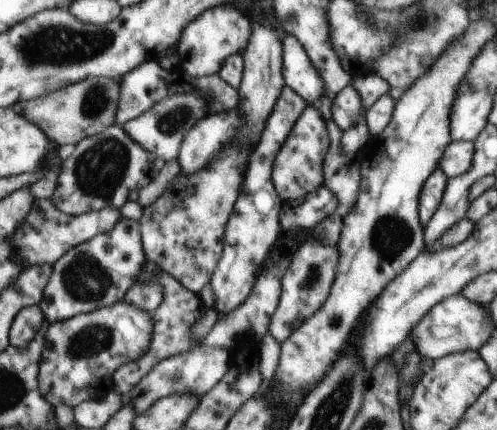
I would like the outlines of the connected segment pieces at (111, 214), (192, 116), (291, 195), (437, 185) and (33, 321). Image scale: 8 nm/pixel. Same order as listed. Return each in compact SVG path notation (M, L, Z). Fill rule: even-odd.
M51 198L36 200L25 224L13 236L14 254L17 254L18 262L22 262L23 269L29 266L53 266L75 246L99 234L108 234L118 224L118 220L122 220L118 208L106 207L99 211L68 215L65 211L58 210Z
M174 94L174 96L169 96L164 101L158 102L148 113L133 118L122 126L126 134L134 139L134 142L141 144L146 150L153 152L158 158L162 158L163 161L170 162L179 155L186 132L196 122L207 116L206 110L208 110L208 104L202 96L198 96L198 94Z
M308 105L276 154L272 166L272 182L283 202L303 199L323 185L323 162L330 146L328 131L329 125L324 122L320 112Z
M438 167L422 186L420 200L418 200L418 212L420 224L425 227L432 220L432 215L438 210L449 178Z
M38 305L20 310L10 327L9 344L16 348L26 348L37 337L44 320L45 315Z

